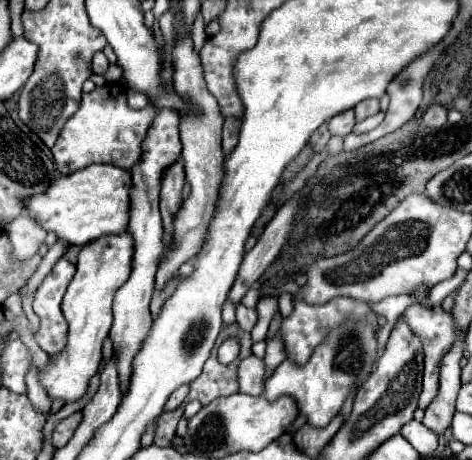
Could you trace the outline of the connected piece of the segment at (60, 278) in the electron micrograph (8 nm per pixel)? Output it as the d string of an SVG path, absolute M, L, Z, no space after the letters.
M65 257L59 259L33 299L33 311L41 321L35 333L35 341L49 355L59 353L65 347L67 323L61 313L61 299L73 275L75 275L75 265L69 263Z

